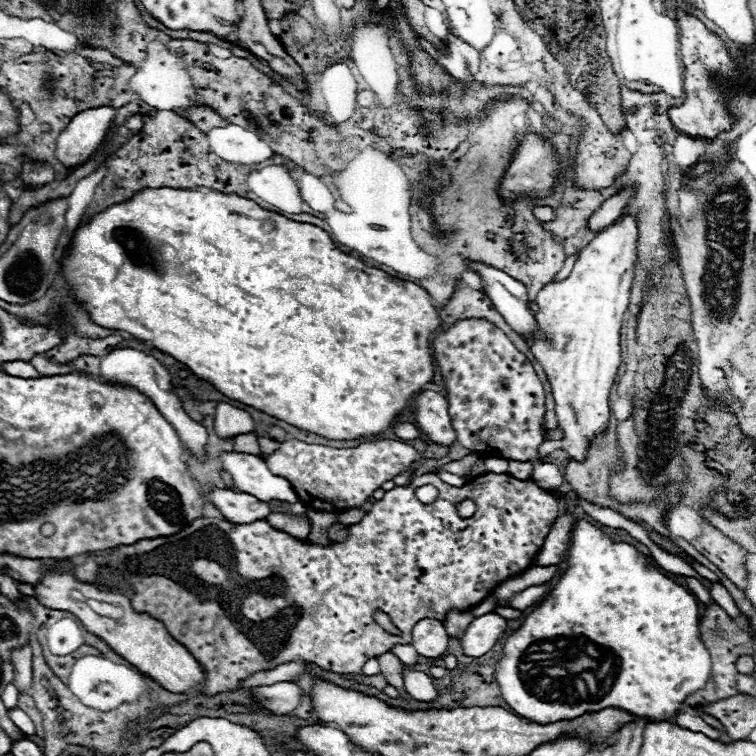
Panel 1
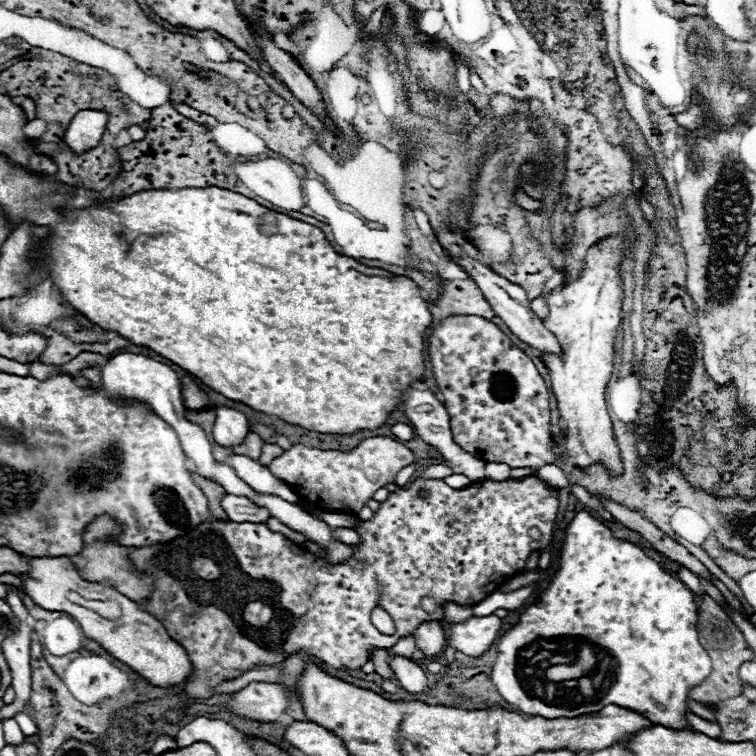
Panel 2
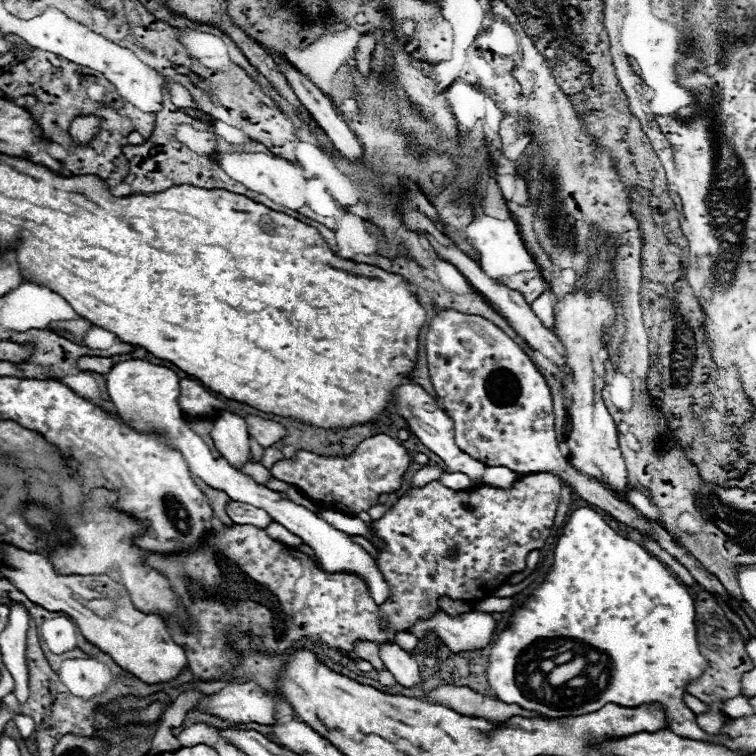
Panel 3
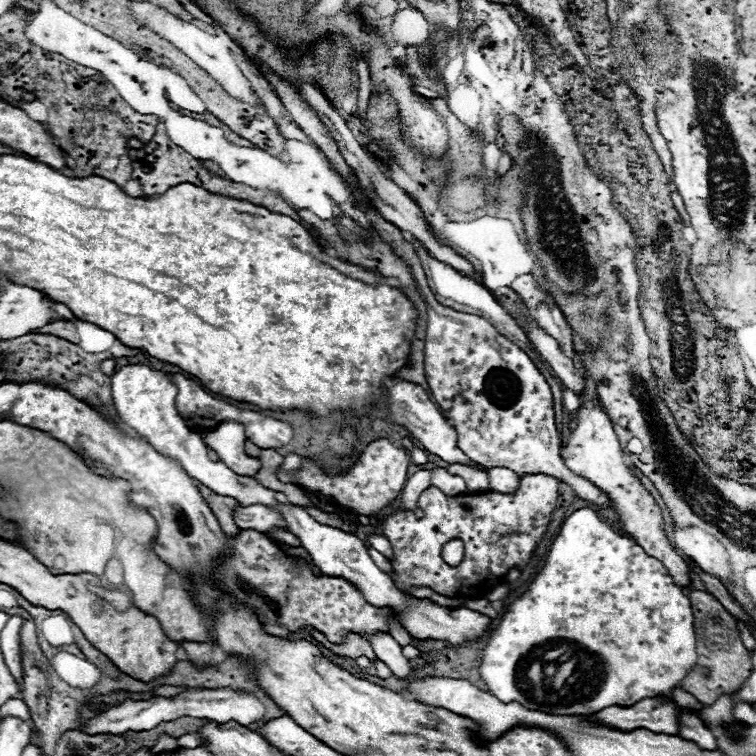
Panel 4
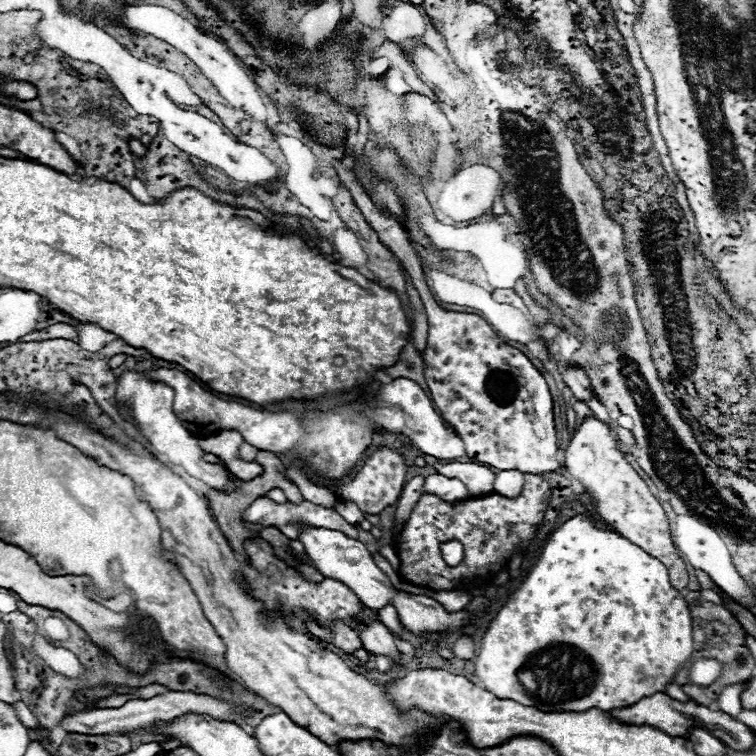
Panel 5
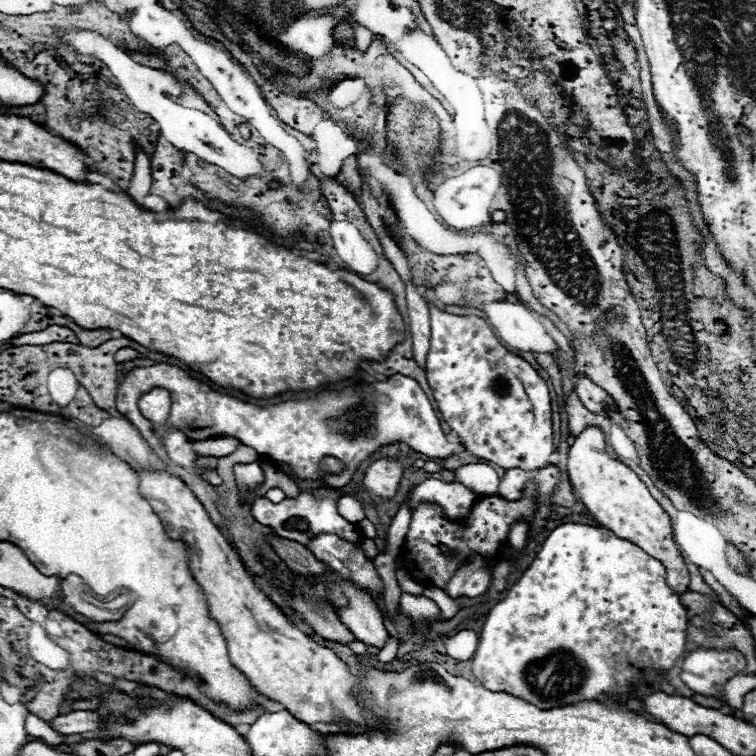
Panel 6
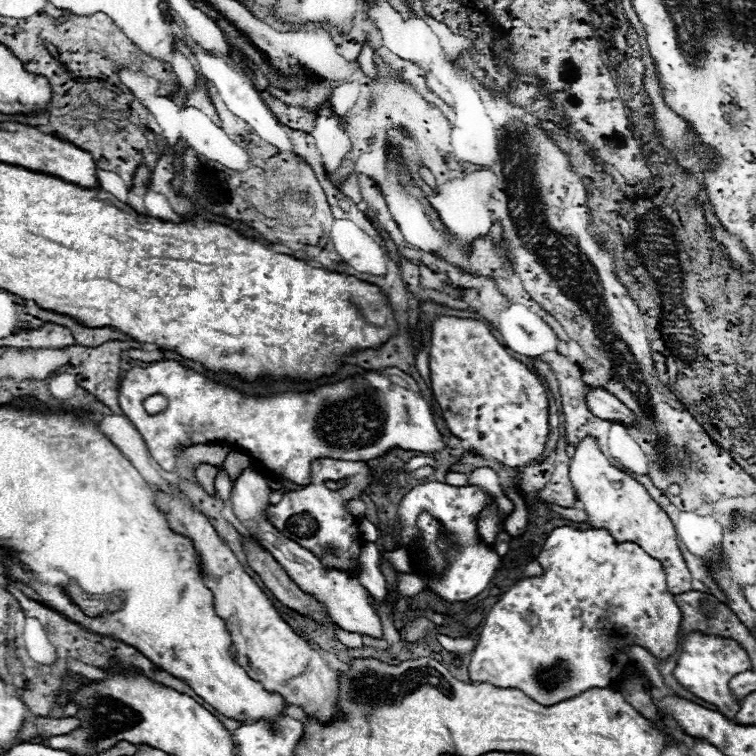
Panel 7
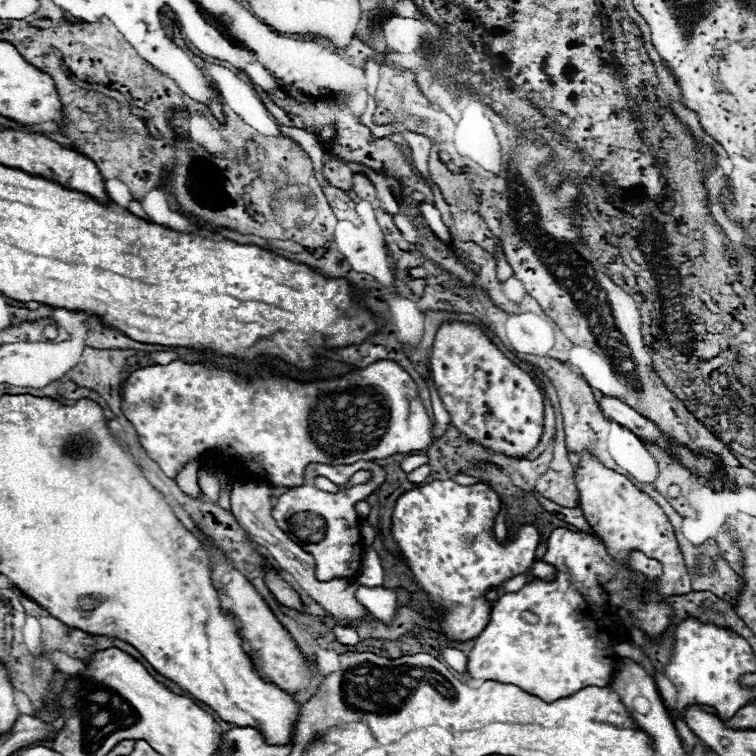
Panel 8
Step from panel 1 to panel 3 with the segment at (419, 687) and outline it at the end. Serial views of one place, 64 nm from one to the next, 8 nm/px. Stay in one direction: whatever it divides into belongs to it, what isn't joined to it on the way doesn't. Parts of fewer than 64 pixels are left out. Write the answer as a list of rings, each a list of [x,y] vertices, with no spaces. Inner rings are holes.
[[[384,642],[384,644],[378,644],[378,650],[380,650],[380,658],[384,666],[392,672],[396,682],[408,688],[420,682],[420,670],[418,670],[416,660],[408,656],[398,644]]]

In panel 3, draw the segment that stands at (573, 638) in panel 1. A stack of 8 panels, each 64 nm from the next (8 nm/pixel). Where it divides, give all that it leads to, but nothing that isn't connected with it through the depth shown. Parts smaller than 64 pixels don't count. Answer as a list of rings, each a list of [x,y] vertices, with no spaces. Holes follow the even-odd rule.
[[[578,508],[562,528],[554,548],[554,562],[544,582],[512,612],[508,628],[494,638],[486,678],[498,700],[518,704],[524,710],[548,718],[582,716],[596,712],[606,704],[640,706],[644,702],[660,702],[666,708],[672,732],[684,738],[710,742],[712,736],[696,724],[696,714],[682,702],[686,684],[692,678],[698,678],[706,668],[706,660],[698,650],[694,618],[696,610],[688,588],[678,582],[660,560],[650,556],[640,544],[618,536],[592,508]],[[580,648],[588,648],[588,674],[574,676],[558,688],[528,678],[532,674],[538,674],[540,678],[542,670],[538,666],[542,660],[570,662],[582,654]]]

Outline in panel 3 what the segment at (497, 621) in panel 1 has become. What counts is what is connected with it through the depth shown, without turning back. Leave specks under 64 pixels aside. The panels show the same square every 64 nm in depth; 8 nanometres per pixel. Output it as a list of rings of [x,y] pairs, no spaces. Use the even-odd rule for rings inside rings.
[[[438,610],[432,618],[418,618],[408,632],[412,632],[416,638],[422,638],[428,630],[432,630],[442,642],[446,642],[450,652],[462,652],[488,646],[494,628],[496,620],[484,612],[470,610],[458,616],[450,616],[444,610]]]

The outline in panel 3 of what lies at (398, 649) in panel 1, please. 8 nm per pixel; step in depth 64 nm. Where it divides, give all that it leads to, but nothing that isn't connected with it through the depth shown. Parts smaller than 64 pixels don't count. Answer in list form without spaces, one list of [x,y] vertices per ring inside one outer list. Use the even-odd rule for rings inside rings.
[[[396,632],[396,644],[402,648],[402,650],[414,650],[418,646],[418,638],[412,636],[410,632]]]

